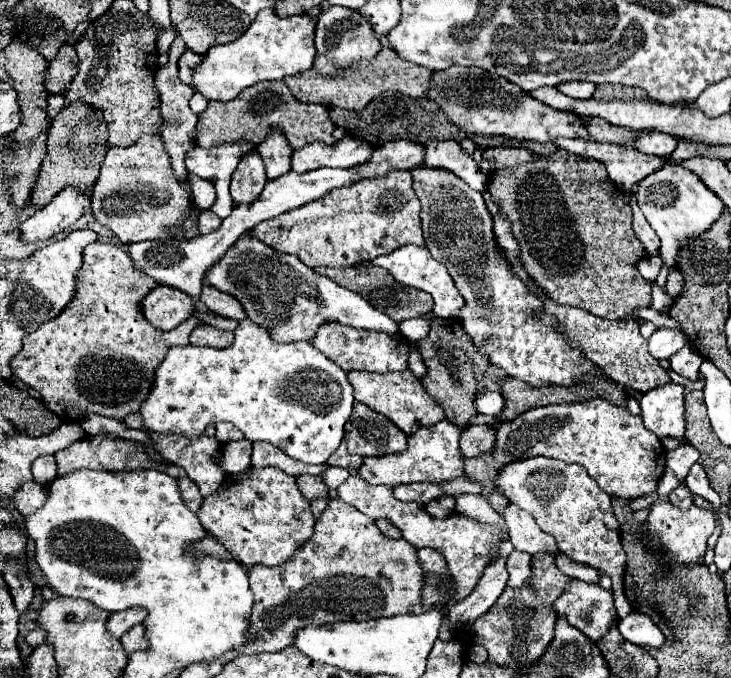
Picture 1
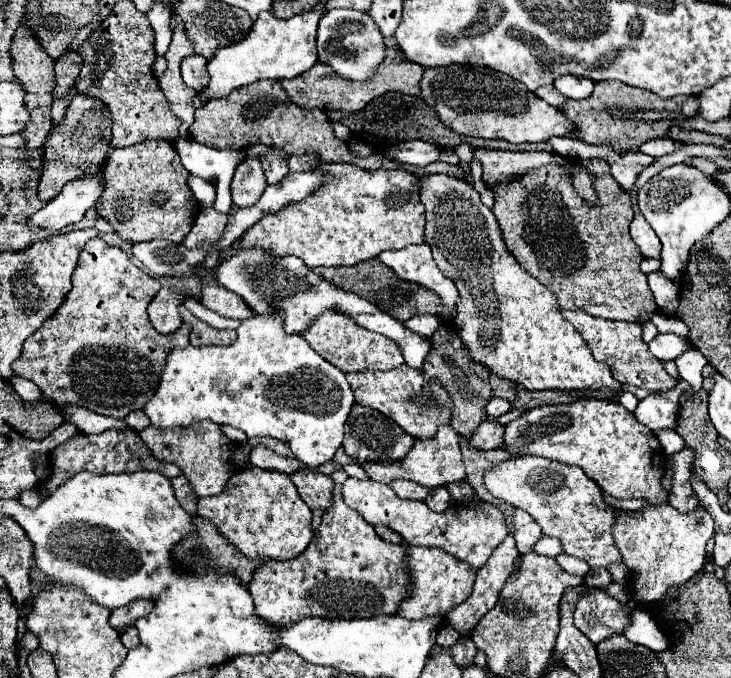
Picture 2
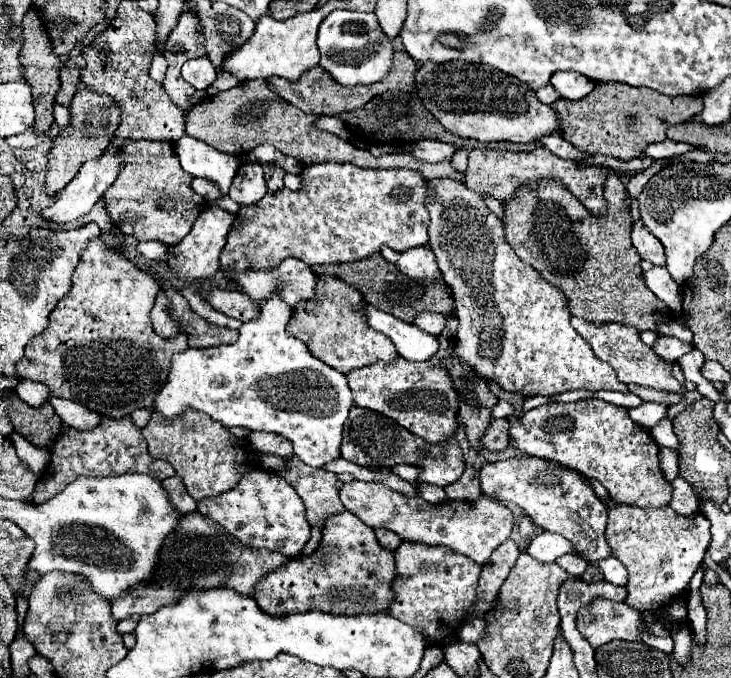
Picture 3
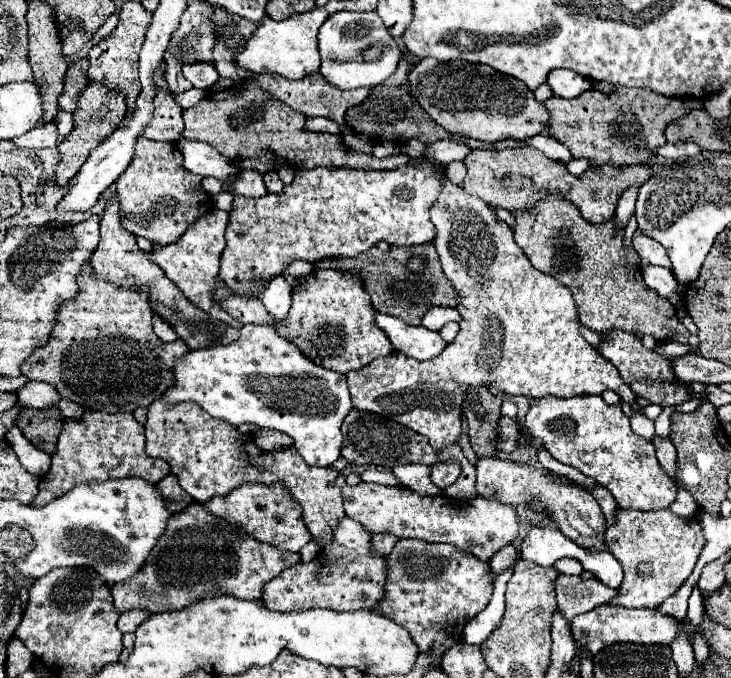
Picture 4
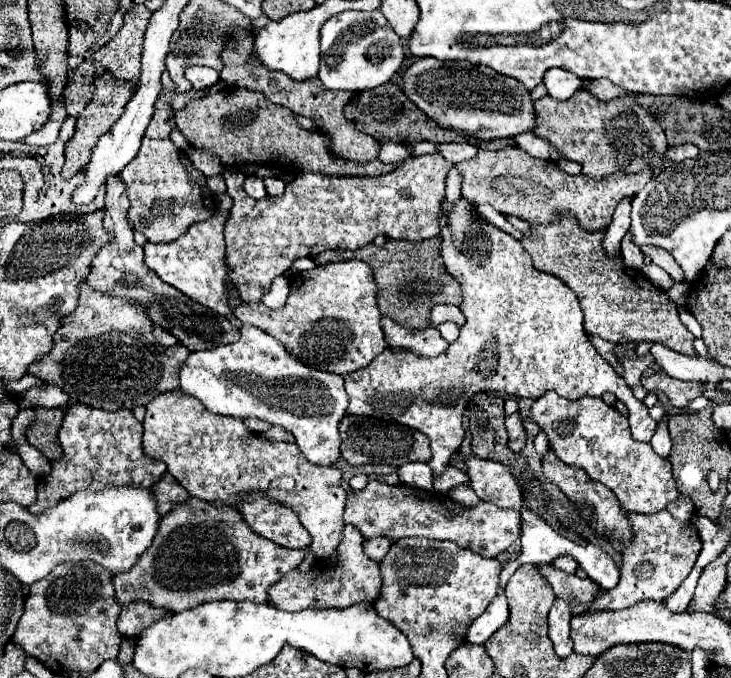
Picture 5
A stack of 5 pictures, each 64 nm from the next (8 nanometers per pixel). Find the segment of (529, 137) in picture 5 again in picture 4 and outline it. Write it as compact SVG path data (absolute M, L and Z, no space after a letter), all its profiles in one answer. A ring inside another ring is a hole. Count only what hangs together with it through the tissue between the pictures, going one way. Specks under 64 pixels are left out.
M550 134L532 136L532 140L526 140L526 144L542 150L546 156L552 156L554 160L560 160L560 162L564 162L564 164L572 160L572 152L568 150L568 146L564 148L564 144L558 142L558 140L554 140Z

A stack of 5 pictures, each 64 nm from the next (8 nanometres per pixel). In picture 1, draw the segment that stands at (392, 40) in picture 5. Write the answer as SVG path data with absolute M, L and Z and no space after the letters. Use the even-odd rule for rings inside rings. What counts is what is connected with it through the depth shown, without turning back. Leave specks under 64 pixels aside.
M324 6L318 22L316 22L316 32L314 32L314 42L316 42L316 50L322 56L332 56L332 60L336 60L336 64L344 66L356 60L372 60L376 56L376 52L380 52L380 42L374 36L372 28L368 22L364 22L364 18L356 12L350 12L348 8L342 6Z

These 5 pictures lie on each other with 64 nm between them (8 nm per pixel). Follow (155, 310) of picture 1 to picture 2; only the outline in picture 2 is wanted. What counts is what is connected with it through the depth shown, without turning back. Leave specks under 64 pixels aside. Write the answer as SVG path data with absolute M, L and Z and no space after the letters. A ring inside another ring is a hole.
M162 286L158 294L152 298L152 302L148 304L148 316L152 326L160 334L170 334L178 330L178 326L182 324L178 306L184 300L186 300L186 294L180 294L176 288L168 288L168 286Z

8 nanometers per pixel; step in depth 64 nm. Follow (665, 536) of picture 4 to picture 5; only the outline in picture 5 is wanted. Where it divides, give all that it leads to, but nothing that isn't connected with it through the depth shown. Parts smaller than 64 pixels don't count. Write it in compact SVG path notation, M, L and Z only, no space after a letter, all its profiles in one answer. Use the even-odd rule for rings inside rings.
M660 510L656 514L628 514L630 526L632 526L632 544L622 546L618 540L612 540L612 548L622 556L622 578L616 588L606 590L600 594L592 608L608 608L608 610L622 610L630 608L644 600L664 602L672 592L678 590L678 586L684 582L684 578L690 574L698 552L702 548L698 530L692 522L680 522L674 516L670 516L666 510Z

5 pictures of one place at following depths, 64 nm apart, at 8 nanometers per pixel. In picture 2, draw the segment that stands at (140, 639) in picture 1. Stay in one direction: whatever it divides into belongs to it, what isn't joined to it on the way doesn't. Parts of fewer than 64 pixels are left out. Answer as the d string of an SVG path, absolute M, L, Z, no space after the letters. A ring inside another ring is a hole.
M136 626L128 628L128 630L122 634L122 644L124 644L128 650L132 650L132 648L136 648L136 646L140 644L140 638L138 638L138 630L136 630Z

